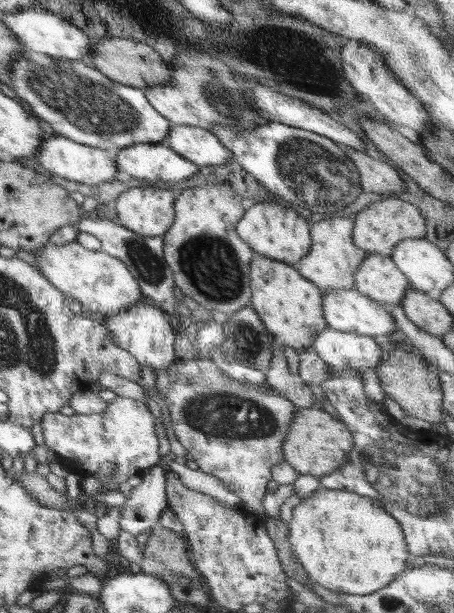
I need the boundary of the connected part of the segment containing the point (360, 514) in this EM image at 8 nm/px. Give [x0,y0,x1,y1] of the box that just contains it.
[288,491,411,597]

